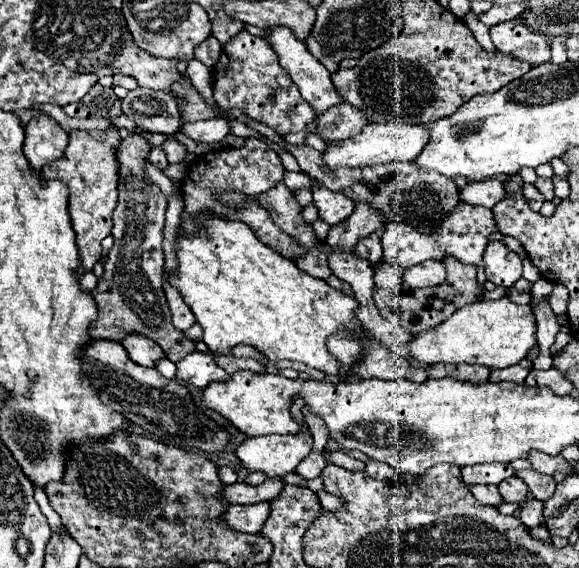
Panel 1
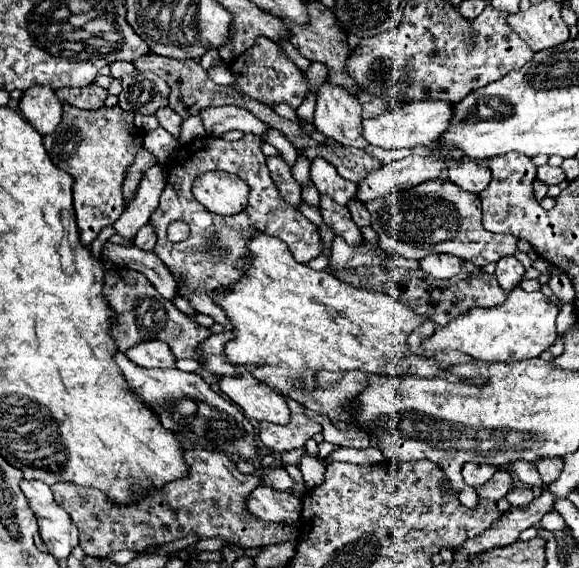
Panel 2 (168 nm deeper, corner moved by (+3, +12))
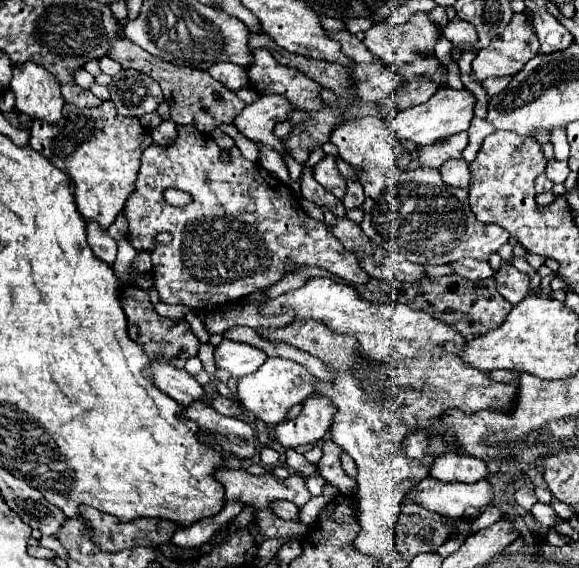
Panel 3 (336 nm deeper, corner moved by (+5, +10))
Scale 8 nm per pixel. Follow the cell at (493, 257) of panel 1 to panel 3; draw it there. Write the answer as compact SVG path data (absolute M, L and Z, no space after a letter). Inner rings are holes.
M503 264L497 270L495 282L497 282L499 294L507 302L511 302L511 304L519 304L523 298L529 296L529 276L523 274L523 272L519 272L519 270L515 270L509 264Z

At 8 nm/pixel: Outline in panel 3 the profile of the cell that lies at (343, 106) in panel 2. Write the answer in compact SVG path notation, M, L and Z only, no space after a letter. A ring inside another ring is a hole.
M357 118L337 126L331 132L331 142L339 150L339 158L351 164L365 190L363 232L377 246L407 256L415 264L451 264L459 258L487 260L505 242L509 242L507 230L501 226L479 224L467 202L467 190L453 188L441 182L437 170L425 168L425 172L411 172L399 168L391 148L395 146L395 132L381 118ZM401 178L401 180L397 180ZM421 212L423 220L411 220Z

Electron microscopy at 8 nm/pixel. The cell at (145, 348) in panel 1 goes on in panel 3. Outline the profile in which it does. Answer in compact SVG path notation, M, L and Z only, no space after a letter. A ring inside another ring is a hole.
M151 360L153 382L161 392L169 394L175 402L189 406L193 400L205 400L205 388L185 370L175 370L167 360Z

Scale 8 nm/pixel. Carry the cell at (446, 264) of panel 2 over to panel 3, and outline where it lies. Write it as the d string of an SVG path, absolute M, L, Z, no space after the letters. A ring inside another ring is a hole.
M463 258L451 264L451 268L455 270L455 274L467 278L467 280L483 280L483 278L491 278L497 274L497 270L493 270L489 266L489 262L479 262L473 258Z

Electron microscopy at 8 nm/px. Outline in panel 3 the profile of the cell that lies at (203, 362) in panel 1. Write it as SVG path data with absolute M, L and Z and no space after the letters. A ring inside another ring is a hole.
M223 338L223 342L215 348L215 364L237 378L253 374L265 362L265 358L267 354L263 350L233 342L229 338Z

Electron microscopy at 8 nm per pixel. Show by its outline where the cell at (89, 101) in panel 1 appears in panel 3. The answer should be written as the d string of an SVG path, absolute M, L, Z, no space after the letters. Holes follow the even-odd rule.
M67 84L67 86L61 86L61 92L63 92L63 98L65 102L69 104L75 104L79 108L95 108L99 106L103 100L93 96L89 90L77 86L77 84Z

